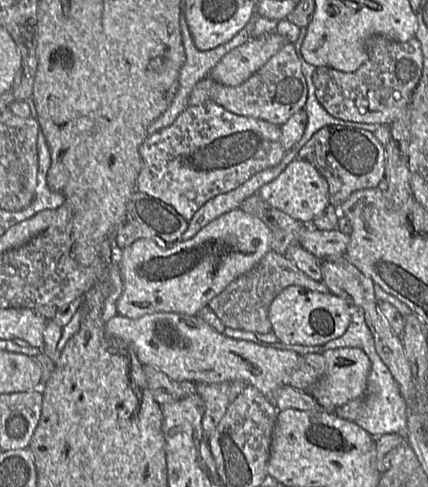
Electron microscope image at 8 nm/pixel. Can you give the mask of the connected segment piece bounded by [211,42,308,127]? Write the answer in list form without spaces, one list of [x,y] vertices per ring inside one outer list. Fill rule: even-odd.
[[[287,42],[258,71],[237,86],[215,84],[211,101],[231,113],[283,125],[293,114],[303,110],[307,100],[307,82],[295,47]]]

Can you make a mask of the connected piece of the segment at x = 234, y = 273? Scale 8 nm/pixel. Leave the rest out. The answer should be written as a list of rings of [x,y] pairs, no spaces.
[[[242,209],[231,210],[220,217],[216,218],[205,227],[203,227],[197,234],[188,240],[180,240],[168,246],[167,248],[160,247],[152,239],[139,239],[130,246],[117,251],[117,263],[120,267],[120,272],[123,280],[123,291],[117,300],[118,314],[131,319],[137,319],[147,314],[157,312],[175,312],[186,315],[196,315],[209,301],[221,293],[230,283],[232,283],[239,276],[250,271],[271,249],[271,232],[269,228],[257,217],[244,212]]]

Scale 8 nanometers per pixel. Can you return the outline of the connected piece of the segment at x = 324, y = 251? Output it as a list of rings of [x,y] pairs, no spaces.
[[[306,225],[300,236],[300,245],[317,259],[345,255],[349,242],[348,234],[338,230],[318,230],[311,225]]]

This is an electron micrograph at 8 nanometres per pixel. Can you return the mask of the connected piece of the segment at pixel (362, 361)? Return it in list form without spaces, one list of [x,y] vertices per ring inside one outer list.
[[[336,348],[327,350],[322,355],[325,359],[324,374],[309,393],[322,410],[334,412],[338,407],[364,395],[371,362],[366,353],[360,348]]]

